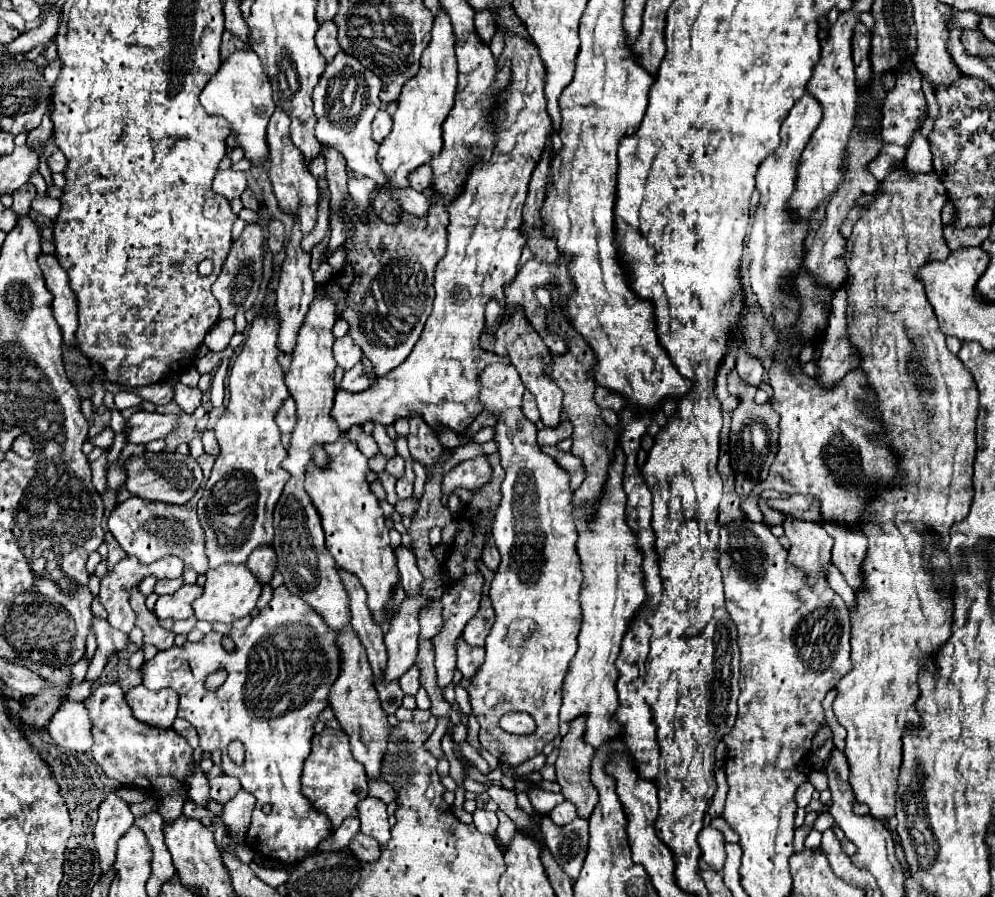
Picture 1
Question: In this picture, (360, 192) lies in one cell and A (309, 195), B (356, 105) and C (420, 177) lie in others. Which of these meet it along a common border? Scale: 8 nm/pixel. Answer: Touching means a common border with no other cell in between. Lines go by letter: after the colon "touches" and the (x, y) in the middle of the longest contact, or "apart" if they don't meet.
A: apart
B: touches (371, 179)
C: apart

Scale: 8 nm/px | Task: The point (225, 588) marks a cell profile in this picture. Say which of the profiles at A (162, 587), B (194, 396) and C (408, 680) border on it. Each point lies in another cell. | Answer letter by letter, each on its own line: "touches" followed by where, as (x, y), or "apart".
A: apart
B: apart
C: apart

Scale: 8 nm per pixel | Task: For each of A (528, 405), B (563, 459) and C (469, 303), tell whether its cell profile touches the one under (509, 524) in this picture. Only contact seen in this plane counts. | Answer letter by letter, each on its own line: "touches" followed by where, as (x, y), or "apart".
A: touches (523, 410)
B: touches (559, 465)
C: touches (478, 382)

